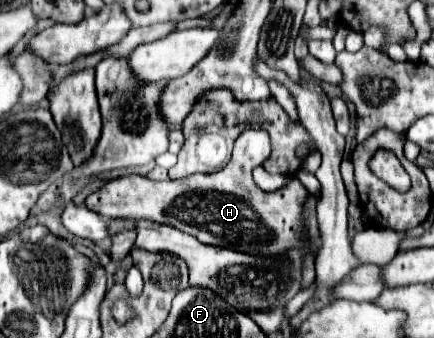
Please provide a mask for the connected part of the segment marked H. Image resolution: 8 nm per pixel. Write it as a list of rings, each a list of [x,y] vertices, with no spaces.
[[[247,128],[239,134],[233,146],[233,156],[229,164],[213,174],[193,174],[183,180],[165,180],[165,182],[155,182],[143,176],[127,176],[119,178],[113,182],[107,182],[99,192],[89,194],[85,198],[85,206],[89,210],[95,210],[99,216],[113,220],[113,218],[147,218],[153,222],[169,224],[181,232],[187,232],[195,236],[203,244],[213,244],[213,246],[223,246],[223,248],[233,248],[239,252],[247,254],[263,254],[263,256],[279,256],[291,246],[299,244],[299,238],[305,234],[303,222],[301,222],[301,212],[303,212],[303,202],[307,198],[307,190],[301,182],[291,182],[285,184],[283,188],[275,192],[265,192],[261,190],[253,178],[251,170],[253,166],[261,166],[271,153],[271,142],[268,132],[265,130],[255,130]]]

